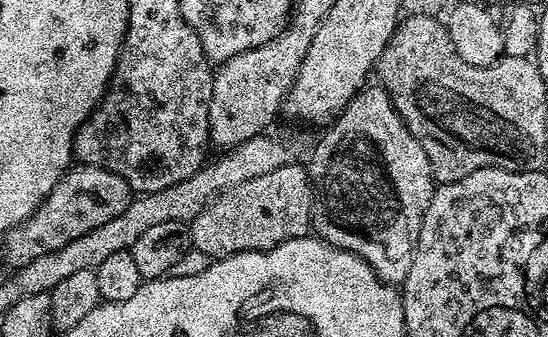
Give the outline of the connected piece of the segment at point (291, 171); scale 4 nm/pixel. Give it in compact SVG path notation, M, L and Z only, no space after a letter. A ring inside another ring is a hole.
M295 162L280 166L280 170L268 170L268 174L260 174L256 178L248 178L246 182L240 182L239 185L234 185L227 189L226 192L221 192L214 200L210 201L208 207L202 211L196 219L189 221L190 243L196 251L203 251L204 254L211 258L221 258L223 256L235 256L241 252L263 252L269 248L280 246L289 240L295 240L301 236L311 235L314 219L312 218L312 206L314 205L314 185L310 182L309 171L305 167L301 168L301 163Z

